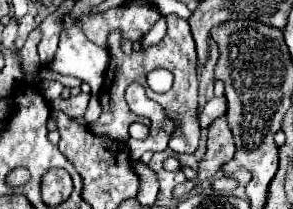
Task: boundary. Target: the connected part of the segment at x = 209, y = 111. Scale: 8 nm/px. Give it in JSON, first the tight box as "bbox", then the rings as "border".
{"bbox":[199,97,227,127],"border":[[[213,97],[211,101],[207,101],[207,105],[203,107],[203,111],[199,113],[199,123],[201,123],[201,127],[207,127],[213,119],[217,119],[219,115],[223,115],[225,109],[227,109],[225,97]]]}

